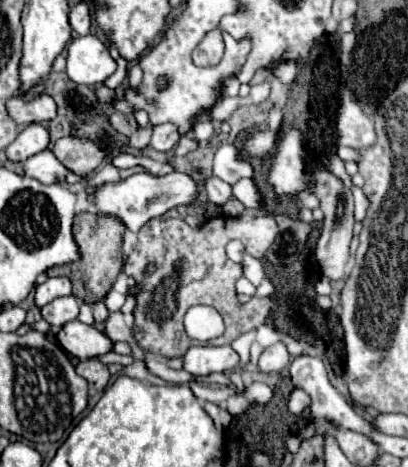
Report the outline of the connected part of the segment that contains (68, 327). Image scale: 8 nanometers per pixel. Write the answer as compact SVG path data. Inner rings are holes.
M79 320L65 324L61 332L57 334L57 340L63 346L63 350L67 350L71 356L81 358L81 360L103 356L113 350L113 342L103 330L83 324Z

